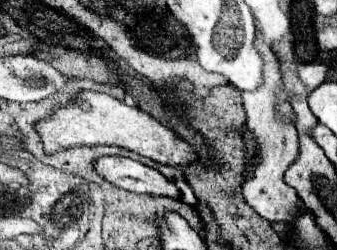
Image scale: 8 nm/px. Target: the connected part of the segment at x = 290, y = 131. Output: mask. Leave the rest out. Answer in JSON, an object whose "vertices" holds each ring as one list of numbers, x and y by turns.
{"vertices":[[259,29,255,31,255,49,263,57,263,85,259,85,259,89,255,89,255,91,241,91,241,97,243,97,243,107,247,111,247,129,253,133,253,137,259,143,261,161,255,167,255,177,251,181,245,181,239,189,235,189,235,193,243,195,245,203,253,211,257,211,263,219,267,219,271,223,291,221,299,211,299,207,297,207,299,197,297,197,295,189,291,189,283,181,283,173,297,159,299,139,297,139,295,125,291,125,285,117,279,115,277,95,279,95,281,71,279,71,279,65,277,65,273,51,263,43,263,37,259,37]]}

